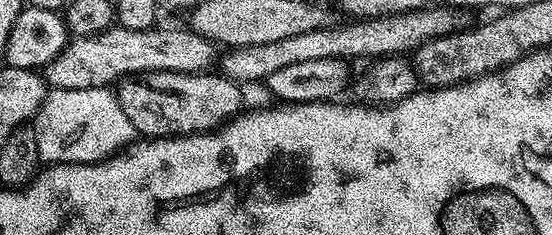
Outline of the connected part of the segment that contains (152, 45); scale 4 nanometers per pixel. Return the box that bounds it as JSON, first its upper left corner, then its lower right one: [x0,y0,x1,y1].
[45,26,217,90]

